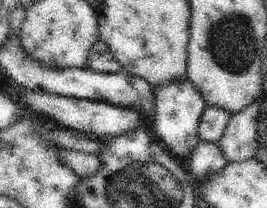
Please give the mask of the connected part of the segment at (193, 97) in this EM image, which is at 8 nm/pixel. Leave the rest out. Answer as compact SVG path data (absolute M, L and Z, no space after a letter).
M190 78L154 89L157 90L158 98L158 111L155 114L153 124L154 130L166 144L171 154L179 159L185 157L192 162L198 146L203 141L200 137L200 126L205 111L209 107L205 97L200 90L197 90Z

